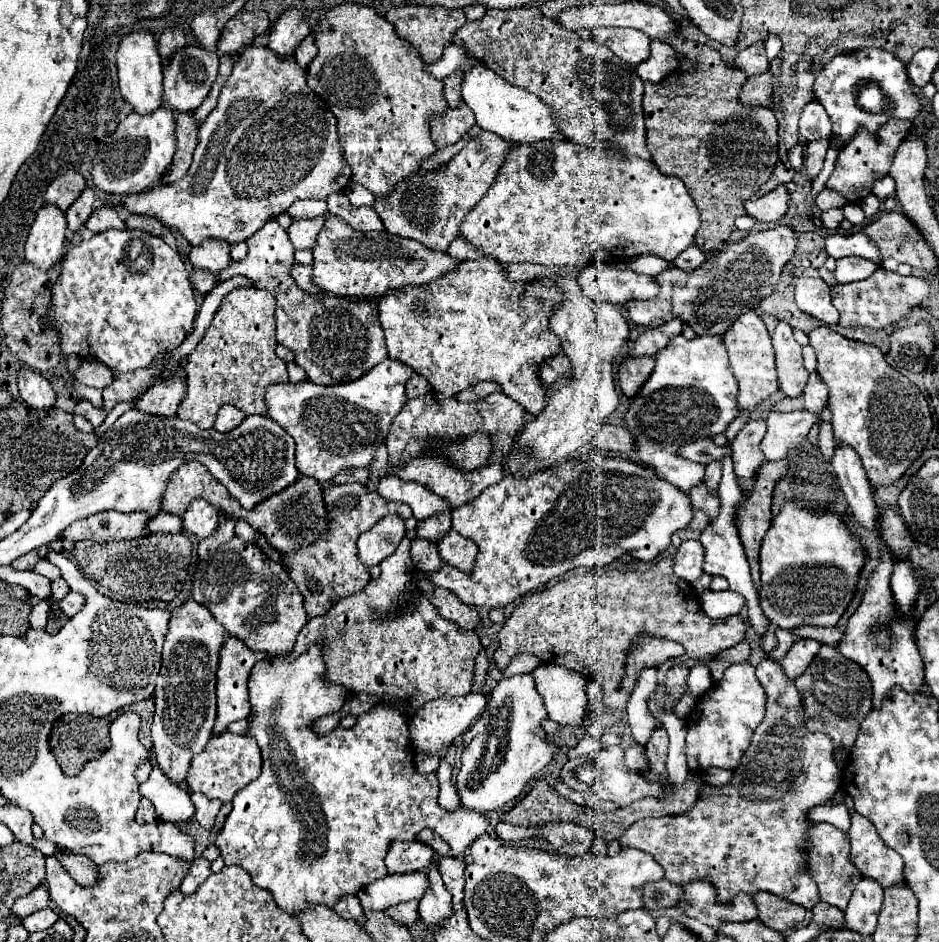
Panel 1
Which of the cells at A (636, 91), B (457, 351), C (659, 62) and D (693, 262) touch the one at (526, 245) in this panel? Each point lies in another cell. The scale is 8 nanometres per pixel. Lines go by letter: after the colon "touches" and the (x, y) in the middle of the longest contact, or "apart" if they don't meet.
A: touches (608, 141)
B: touches (492, 258)
C: apart
D: touches (682, 251)

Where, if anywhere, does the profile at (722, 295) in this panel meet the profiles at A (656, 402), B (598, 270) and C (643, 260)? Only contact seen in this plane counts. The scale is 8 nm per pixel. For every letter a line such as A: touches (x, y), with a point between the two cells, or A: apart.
A: touches (709, 334)
B: touches (650, 297)
C: touches (663, 272)

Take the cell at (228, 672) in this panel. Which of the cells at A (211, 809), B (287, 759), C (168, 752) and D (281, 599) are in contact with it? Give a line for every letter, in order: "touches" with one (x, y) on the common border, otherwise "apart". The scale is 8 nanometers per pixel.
A: apart
B: touches (248, 687)
C: touches (216, 685)
D: touches (246, 645)

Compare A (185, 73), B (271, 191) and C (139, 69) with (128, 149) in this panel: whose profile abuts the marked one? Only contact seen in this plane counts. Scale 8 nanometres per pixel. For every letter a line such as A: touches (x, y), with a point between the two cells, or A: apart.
A: touches (170, 107)
B: touches (141, 192)
C: touches (149, 112)

